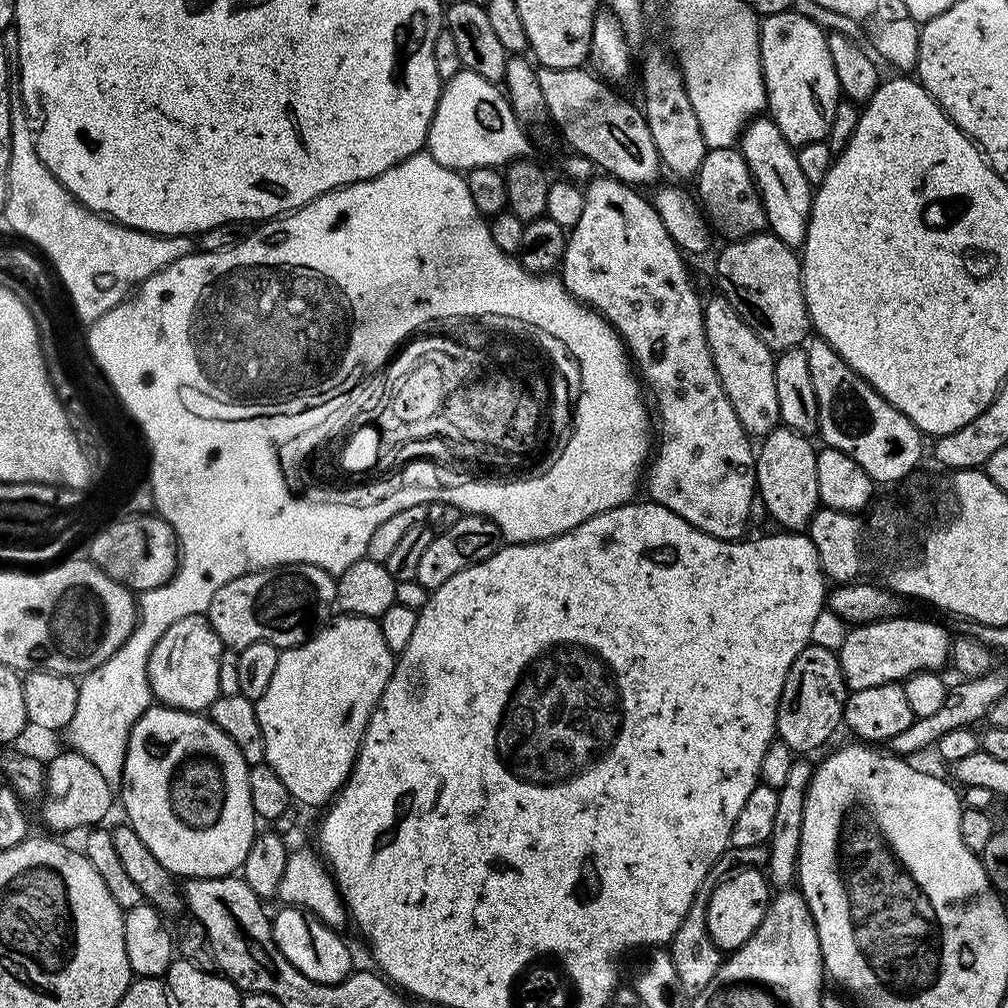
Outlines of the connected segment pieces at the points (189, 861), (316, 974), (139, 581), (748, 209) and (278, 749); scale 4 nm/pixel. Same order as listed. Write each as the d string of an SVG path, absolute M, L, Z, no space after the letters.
M149 706L133 726L128 739L128 749L124 755L124 775L119 787L121 786L120 800L124 803L125 810L128 811L127 823L137 832L138 838L145 843L150 853L154 854L154 858L168 872L171 872L173 877L210 878L211 876L231 876L239 873L246 862L246 854L250 854L250 846L256 841L258 835L258 827L256 828L258 817L254 806L250 802L249 767L248 761L244 759L244 755L240 752L240 747L220 727L212 723L207 715L199 712L183 712L177 708Z
M284 906L281 909L277 916L271 917L272 937L278 950L286 954L286 962L290 962L290 966L302 970L306 978L319 984L340 984L352 975L352 952L344 945L337 931L321 924L303 908Z
M132 514L123 518L111 531L104 532L96 540L94 549L86 552L93 564L137 593L167 584L180 563L176 532L159 514Z
M735 147L709 150L694 177L694 184L700 187L698 200L711 227L719 235L721 232L725 241L747 240L768 228L768 215L764 213L764 202L760 199L756 179L752 177L744 156Z
M347 614L337 615L333 624L325 626L321 632L316 632L305 644L297 643L295 646L281 651L278 664L274 666L274 674L270 677L270 684L262 695L255 697L256 718L260 727L262 742L264 743L264 763L268 764L278 778L282 778L282 786L286 786L289 797L293 801L301 800L304 804L327 805L343 789L352 774L352 768L356 764L356 755L360 752L360 744L364 740L364 732L368 729L368 723L376 705L380 703L386 682L390 682L392 671L397 662L397 657L386 646L386 638L382 638L379 619L371 616L350 616Z

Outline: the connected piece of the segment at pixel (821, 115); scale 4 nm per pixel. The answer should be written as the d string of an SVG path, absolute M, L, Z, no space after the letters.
M794 11L767 17L760 26L760 61L764 71L764 89L768 95L767 111L775 120L784 141L793 146L827 141L835 118L836 105L842 100L838 75L827 48L826 32L810 18Z

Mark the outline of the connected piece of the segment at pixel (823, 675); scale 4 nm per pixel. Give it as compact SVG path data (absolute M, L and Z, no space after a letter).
M809 643L808 647L802 650L802 654L794 658L794 666L790 666L790 674L786 674L786 682L782 686L780 709L776 715L776 736L796 754L812 754L808 752L822 747L835 734L836 727L839 729L844 719L844 704L850 691L844 681L839 655L833 649L831 652L816 643Z

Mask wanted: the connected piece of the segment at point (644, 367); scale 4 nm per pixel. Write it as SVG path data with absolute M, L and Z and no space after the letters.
M596 174L587 181L582 218L578 218L567 237L562 283L577 301L598 312L620 333L631 359L640 363L639 371L644 371L656 383L661 400L660 449L657 452L655 449L657 460L651 461L646 476L648 492L652 495L649 497L690 522L690 526L726 540L731 528L740 528L747 522L752 500L754 504L758 496L754 444L742 422L738 422L726 390L722 390L712 361L712 349L708 346L706 320L704 324L695 294L684 285L688 280L684 273L685 257L671 240L652 204L636 192L639 191L633 185L607 174Z

